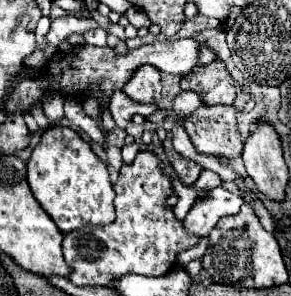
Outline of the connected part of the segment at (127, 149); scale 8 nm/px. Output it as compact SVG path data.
M137 143L123 145L123 147L121 147L121 159L123 159L123 165L131 165L137 153L139 153L139 145L137 145Z

